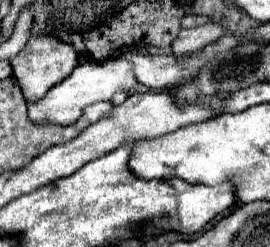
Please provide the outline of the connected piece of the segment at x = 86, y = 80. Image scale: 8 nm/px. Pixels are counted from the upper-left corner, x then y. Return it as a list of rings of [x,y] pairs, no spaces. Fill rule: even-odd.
[[[107,59],[107,61],[89,61],[81,63],[73,69],[73,73],[51,87],[47,95],[39,101],[27,103],[27,115],[35,125],[71,125],[77,121],[85,107],[99,103],[99,101],[111,101],[111,97],[119,91],[129,91],[137,85],[137,79],[133,75],[131,63],[119,61],[119,59]]]

